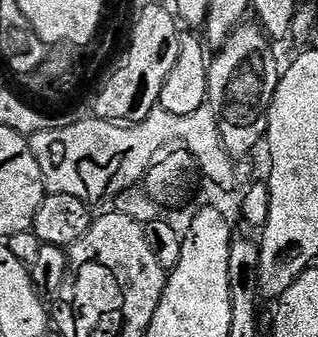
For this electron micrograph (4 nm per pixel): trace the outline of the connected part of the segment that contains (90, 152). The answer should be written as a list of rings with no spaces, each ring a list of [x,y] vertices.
[[[155,107],[147,118],[137,124],[124,124],[112,120],[78,118],[73,125],[63,129],[51,129],[29,137],[29,145],[43,170],[45,187],[49,192],[71,194],[86,202],[101,200],[105,195],[114,198],[128,187],[144,181],[155,161],[162,155],[161,147],[169,136],[196,160],[196,167],[213,184],[221,188],[233,188],[237,184],[237,168],[234,157],[221,140],[217,115],[211,107],[195,110],[195,114],[176,116]]]

